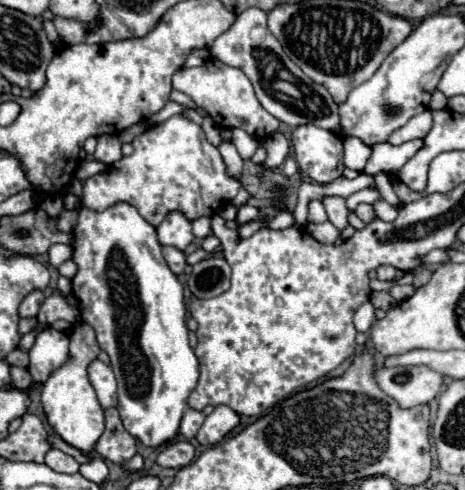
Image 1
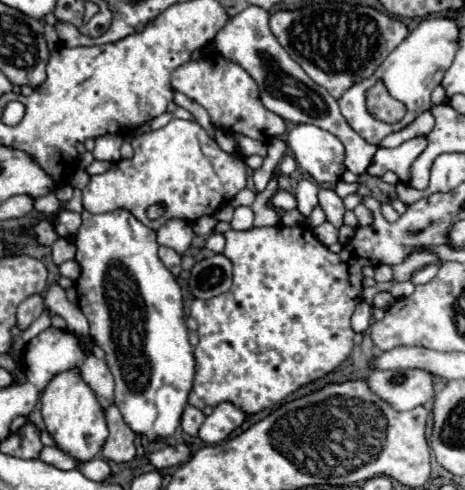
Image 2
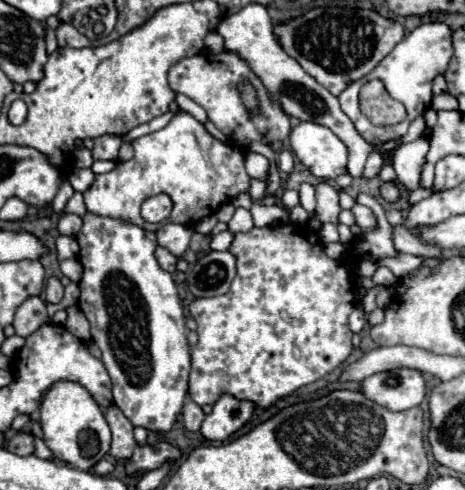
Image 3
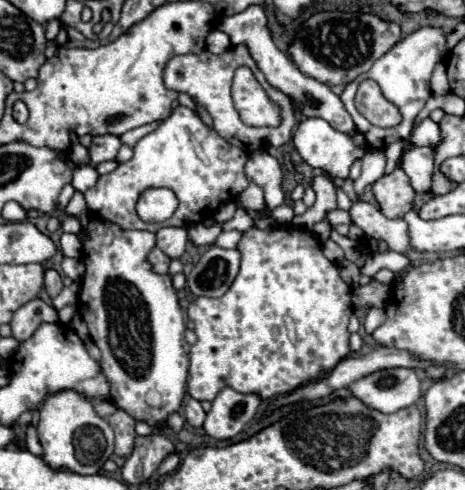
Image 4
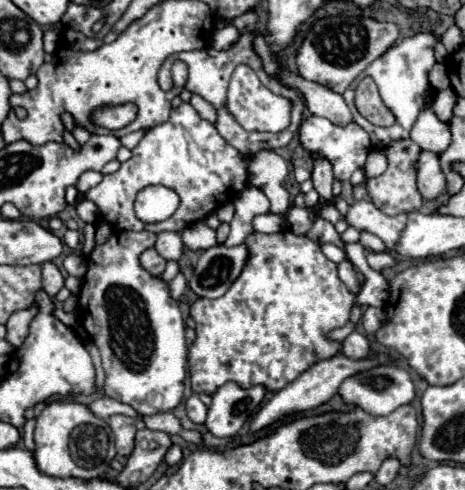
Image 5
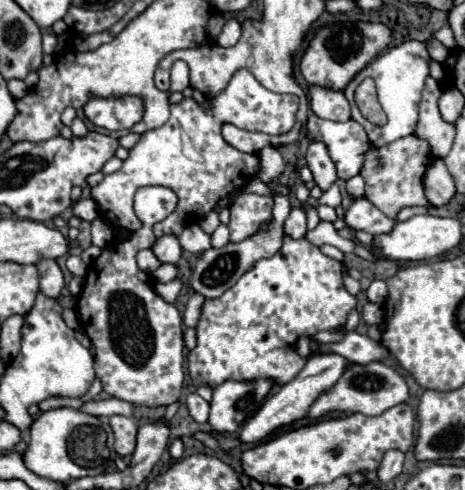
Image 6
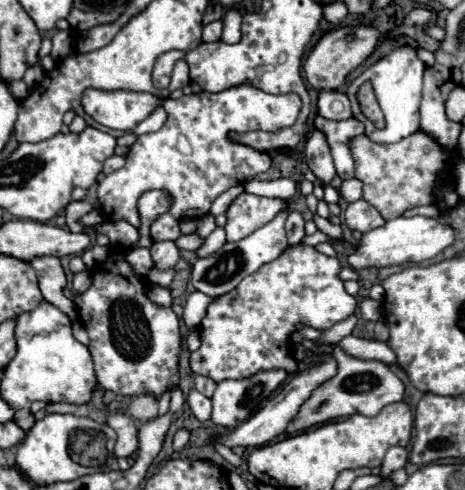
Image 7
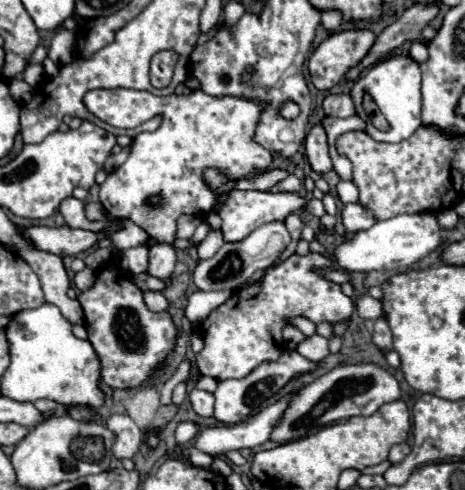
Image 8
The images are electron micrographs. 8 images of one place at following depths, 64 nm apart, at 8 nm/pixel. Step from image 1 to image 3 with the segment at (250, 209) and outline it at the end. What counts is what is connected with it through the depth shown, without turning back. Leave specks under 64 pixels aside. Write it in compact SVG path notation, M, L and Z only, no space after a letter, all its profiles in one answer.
M236 208L236 214L228 222L230 232L248 232L250 230L250 214L244 208Z

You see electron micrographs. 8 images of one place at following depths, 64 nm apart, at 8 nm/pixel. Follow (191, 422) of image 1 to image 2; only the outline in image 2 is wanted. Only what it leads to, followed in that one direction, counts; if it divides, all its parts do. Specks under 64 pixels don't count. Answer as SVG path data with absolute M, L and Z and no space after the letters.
M188 404L188 406L184 408L184 414L182 414L182 430L184 430L186 434L190 434L190 436L196 436L198 430L200 430L200 426L202 426L202 422L204 422L202 410Z

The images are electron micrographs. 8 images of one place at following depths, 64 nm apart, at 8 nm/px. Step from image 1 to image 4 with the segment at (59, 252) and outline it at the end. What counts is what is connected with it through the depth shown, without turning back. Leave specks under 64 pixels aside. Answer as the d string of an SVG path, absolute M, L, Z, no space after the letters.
M62 234L60 246L62 246L64 256L72 256L72 258L82 256L82 242L80 242L78 234Z

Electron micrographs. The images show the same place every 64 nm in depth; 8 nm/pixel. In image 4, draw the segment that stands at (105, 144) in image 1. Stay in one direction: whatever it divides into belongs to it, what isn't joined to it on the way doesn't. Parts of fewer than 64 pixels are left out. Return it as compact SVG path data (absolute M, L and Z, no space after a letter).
M102 134L102 136L94 136L90 148L88 148L88 166L96 168L100 162L106 162L106 160L116 160L116 154L118 154L118 148L122 146L120 138L114 136L114 134Z

